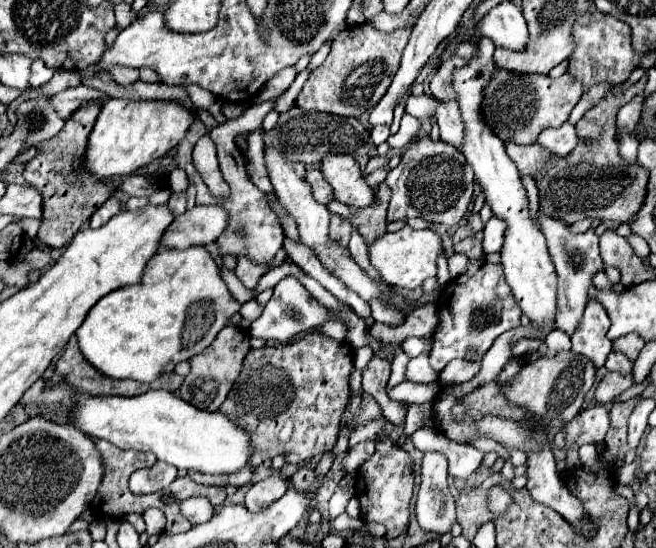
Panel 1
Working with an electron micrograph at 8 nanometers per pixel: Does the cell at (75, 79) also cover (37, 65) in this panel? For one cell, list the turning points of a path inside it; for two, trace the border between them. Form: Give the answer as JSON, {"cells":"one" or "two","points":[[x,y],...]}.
{"cells":"two","points":[[40,88],[41,86],[49,82],[49,80],[55,74],[56,70]]}

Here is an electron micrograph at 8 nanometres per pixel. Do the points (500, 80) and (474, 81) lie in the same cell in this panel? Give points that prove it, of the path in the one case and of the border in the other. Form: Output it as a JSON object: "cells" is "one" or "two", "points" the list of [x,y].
{"cells":"two","points":[[494,66],[491,78],[483,91],[480,114],[483,121],[491,128],[491,132],[505,144]]}

